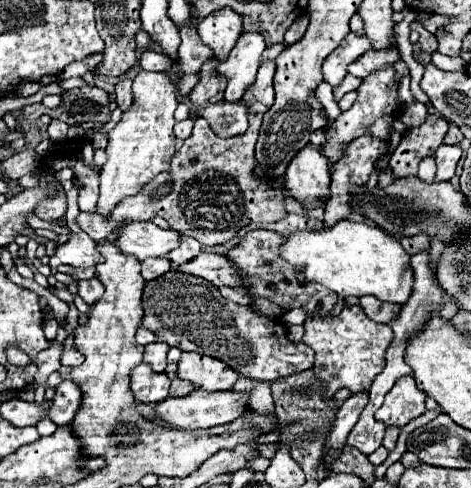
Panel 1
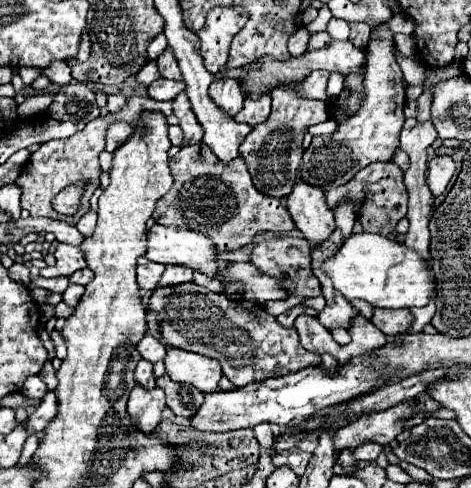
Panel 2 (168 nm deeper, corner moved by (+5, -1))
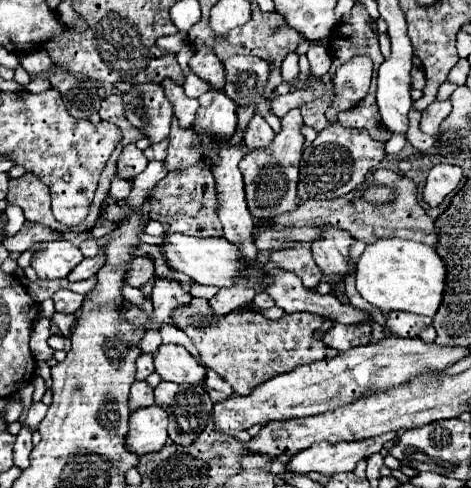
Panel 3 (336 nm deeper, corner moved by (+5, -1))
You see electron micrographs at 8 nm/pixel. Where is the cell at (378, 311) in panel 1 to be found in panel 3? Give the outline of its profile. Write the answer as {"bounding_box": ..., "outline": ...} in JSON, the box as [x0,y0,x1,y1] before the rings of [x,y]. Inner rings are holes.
{"bounding_box":[386,311,432,337],"outline":[[[404,311],[386,313],[386,329],[398,337],[418,337],[418,333],[428,325],[432,325],[430,317],[404,313]]]}

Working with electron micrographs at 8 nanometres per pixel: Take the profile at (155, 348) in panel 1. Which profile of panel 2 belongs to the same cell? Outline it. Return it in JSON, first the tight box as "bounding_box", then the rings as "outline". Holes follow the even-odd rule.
{"bounding_box":[134,359,156,389],"outline":[[[144,359],[138,361],[136,371],[134,371],[134,379],[136,379],[136,383],[142,385],[144,389],[154,389],[156,379],[154,379],[154,375],[152,375],[152,363],[148,363],[148,361],[144,361]]]}

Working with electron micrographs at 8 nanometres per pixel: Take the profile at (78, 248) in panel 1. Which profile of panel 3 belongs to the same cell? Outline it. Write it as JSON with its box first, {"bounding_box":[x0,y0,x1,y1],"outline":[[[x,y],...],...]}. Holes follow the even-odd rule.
{"bounding_box":[32,241,84,279],"outline":[[[70,241],[36,243],[32,251],[32,267],[40,279],[62,279],[84,259],[80,249]]]}

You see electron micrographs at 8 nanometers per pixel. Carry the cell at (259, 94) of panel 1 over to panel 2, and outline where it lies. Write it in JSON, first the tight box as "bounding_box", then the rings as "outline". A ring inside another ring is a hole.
{"bounding_box":[234,93,270,127],"outline":[[[264,93],[262,97],[258,97],[256,101],[254,99],[246,99],[244,101],[244,107],[242,111],[234,117],[238,123],[248,123],[252,127],[268,121],[268,115],[270,115],[270,95]]]}

